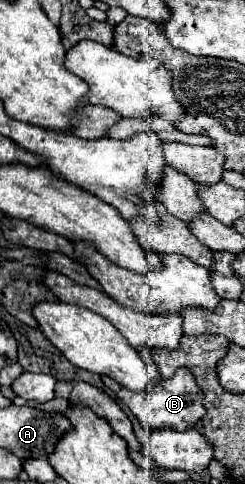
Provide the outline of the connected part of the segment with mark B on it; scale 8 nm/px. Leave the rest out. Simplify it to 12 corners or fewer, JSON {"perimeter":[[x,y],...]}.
{"perimeter":[[187,368],[147,392],[103,384],[147,432],[183,432],[205,416]]}

